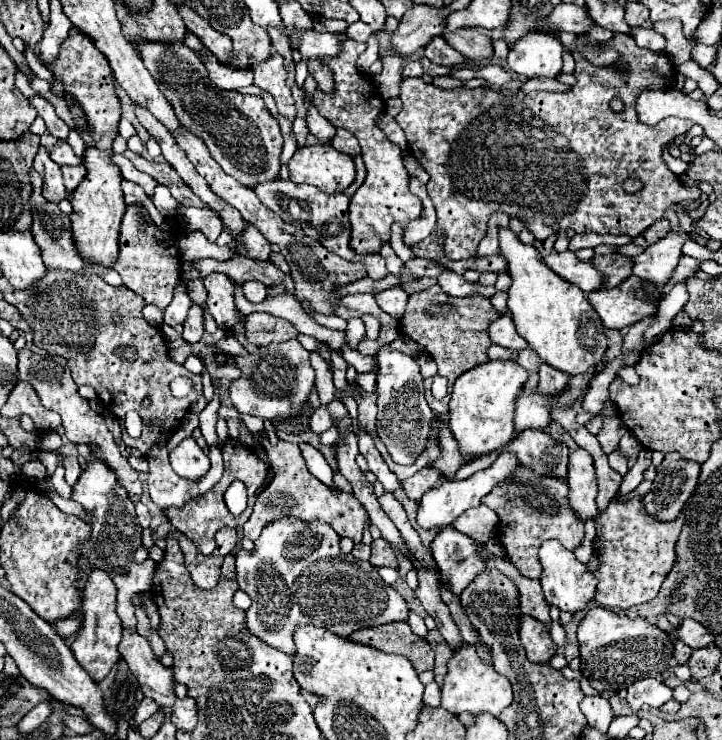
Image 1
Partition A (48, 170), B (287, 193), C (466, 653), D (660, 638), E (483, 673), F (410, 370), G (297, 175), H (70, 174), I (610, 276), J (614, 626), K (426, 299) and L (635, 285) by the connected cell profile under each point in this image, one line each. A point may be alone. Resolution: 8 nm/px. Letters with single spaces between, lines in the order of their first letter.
A
B
C E
D J
F
G
H
I
K
L

